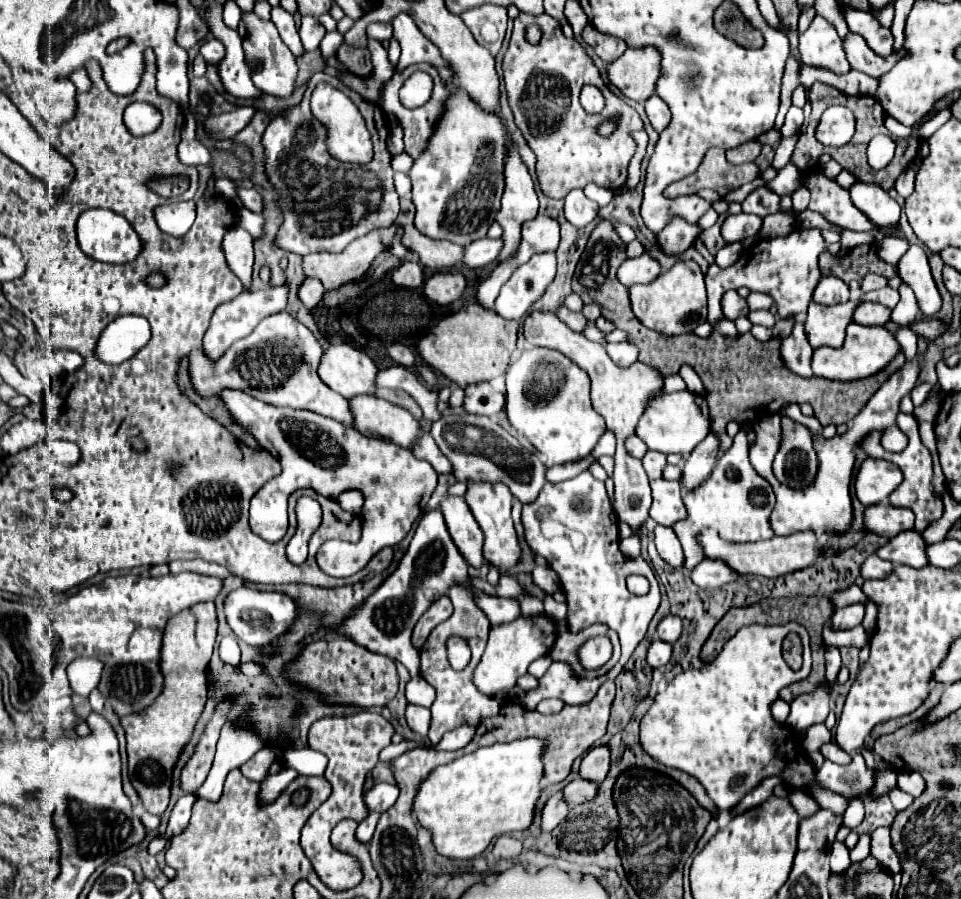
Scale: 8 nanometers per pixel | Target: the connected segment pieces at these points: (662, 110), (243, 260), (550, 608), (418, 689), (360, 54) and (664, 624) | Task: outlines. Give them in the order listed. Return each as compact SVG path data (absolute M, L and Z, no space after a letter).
M653 94L647 102L645 102L645 112L647 112L647 118L649 118L649 122L651 122L651 126L657 130L657 132L661 132L667 124L669 124L669 108L667 108L667 104L657 96L657 94Z
M231 226L223 236L223 254L233 274L249 288L253 266L253 238L239 226Z
M547 594L543 598L543 606L545 606L545 614L549 614L555 620L563 620L565 614L567 614L567 604L559 604L551 596L547 596Z
M417 676L417 678L411 678L407 682L405 696L407 696L407 702L429 708L433 704L433 700L435 700L435 690L421 676Z
M343 44L343 46L337 50L335 56L337 56L337 60L339 60L351 74L367 76L367 74L371 74L371 70L373 70L371 54L369 54L367 48L353 48L353 46Z
M667 614L665 618L661 618L661 622L657 624L657 636L673 644L681 636L681 618L673 614Z

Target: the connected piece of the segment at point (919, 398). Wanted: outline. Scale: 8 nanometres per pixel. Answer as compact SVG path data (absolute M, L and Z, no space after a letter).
M922 382L913 388L910 395L915 407L920 406L924 403L931 389L932 386L926 382Z

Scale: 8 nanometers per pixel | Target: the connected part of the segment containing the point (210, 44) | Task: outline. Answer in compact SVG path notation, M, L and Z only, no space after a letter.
M207 40L201 48L199 48L199 54L205 58L207 64L217 64L223 56L225 56L225 48L221 42L217 40Z

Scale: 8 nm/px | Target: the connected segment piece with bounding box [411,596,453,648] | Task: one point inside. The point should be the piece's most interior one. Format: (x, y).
(440, 609)

